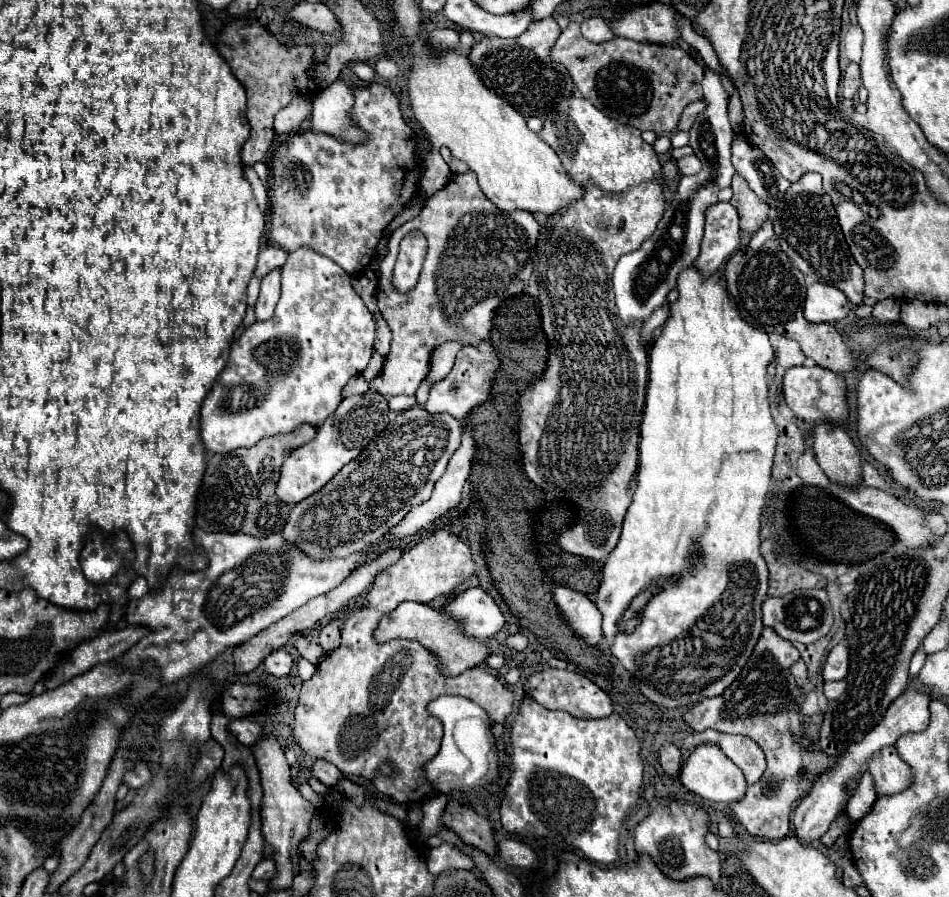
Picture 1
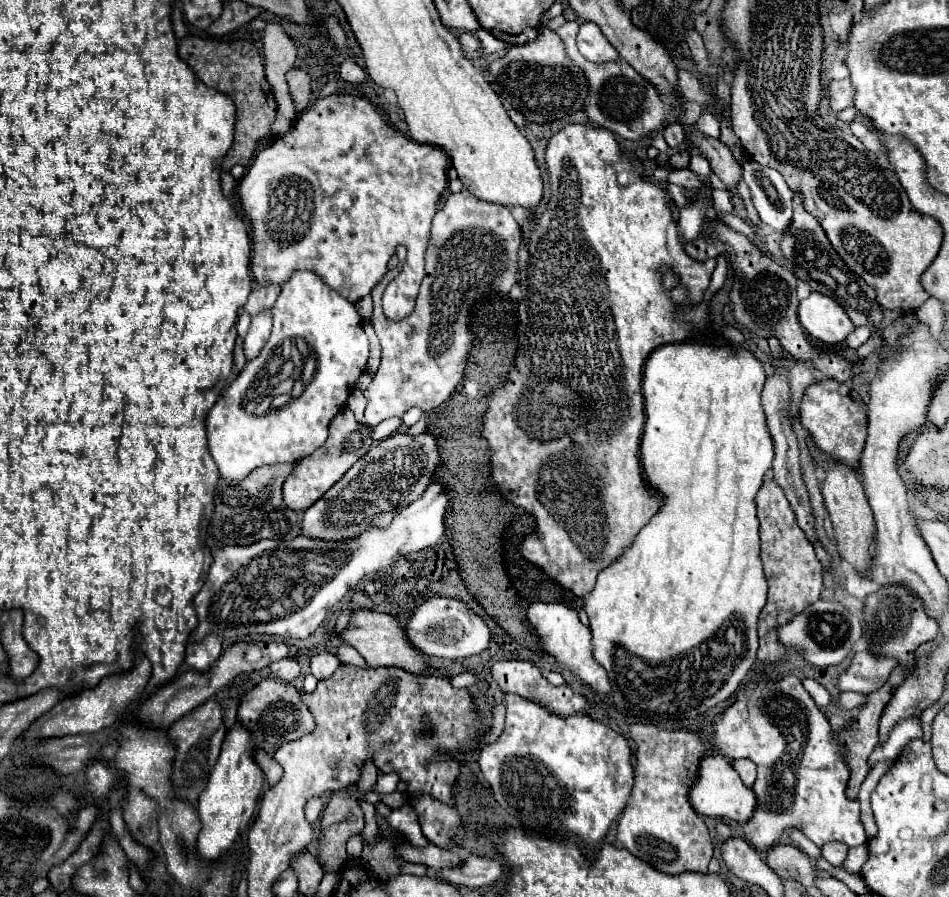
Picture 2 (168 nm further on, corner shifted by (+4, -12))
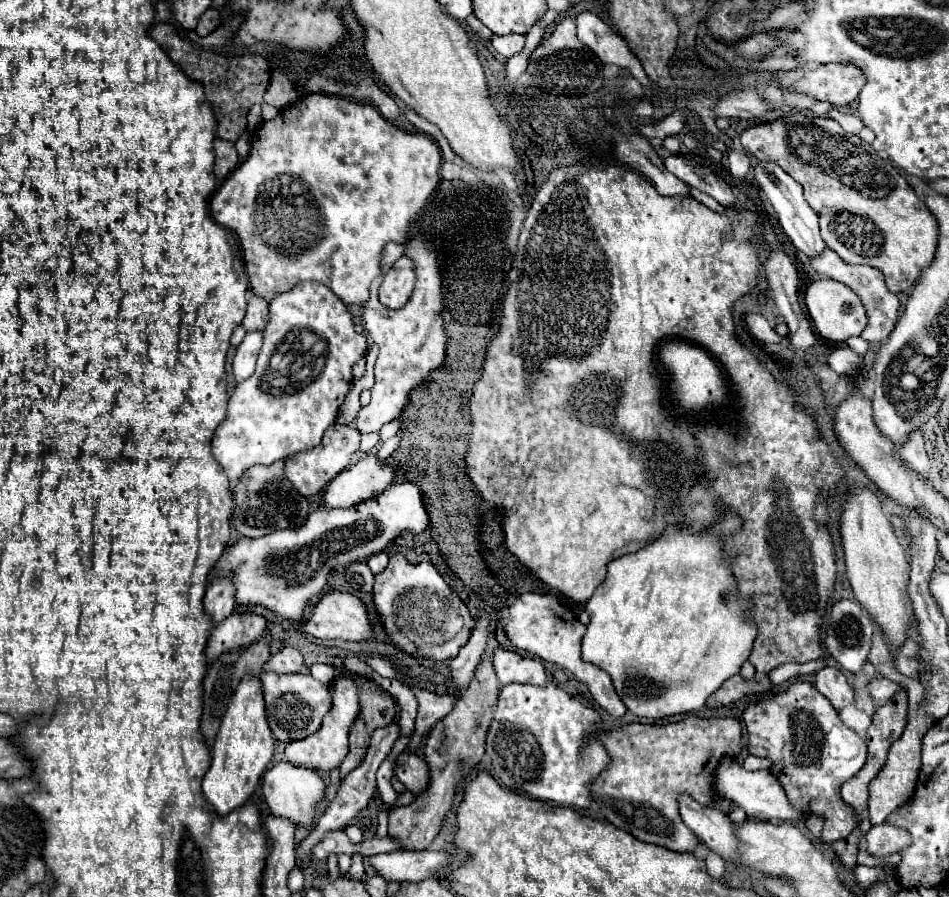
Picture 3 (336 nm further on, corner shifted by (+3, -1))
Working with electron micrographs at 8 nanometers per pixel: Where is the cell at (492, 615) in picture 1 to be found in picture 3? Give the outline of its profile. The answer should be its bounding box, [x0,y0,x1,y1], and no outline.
[374,553,476,659]

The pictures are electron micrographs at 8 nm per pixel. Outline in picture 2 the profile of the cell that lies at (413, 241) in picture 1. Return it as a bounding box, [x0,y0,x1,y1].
[237,96,449,320]

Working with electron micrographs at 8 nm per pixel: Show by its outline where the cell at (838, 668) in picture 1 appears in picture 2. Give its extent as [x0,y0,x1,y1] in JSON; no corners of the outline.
[839,652,897,694]

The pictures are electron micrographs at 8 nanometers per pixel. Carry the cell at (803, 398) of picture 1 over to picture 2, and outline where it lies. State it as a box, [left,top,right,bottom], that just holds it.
[801,380,867,470]

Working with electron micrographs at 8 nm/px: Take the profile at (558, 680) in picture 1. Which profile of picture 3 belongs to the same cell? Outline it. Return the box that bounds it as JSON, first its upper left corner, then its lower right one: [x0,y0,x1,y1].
[492,649,550,685]

